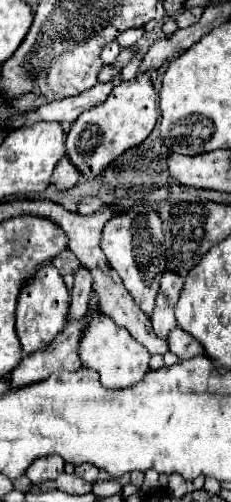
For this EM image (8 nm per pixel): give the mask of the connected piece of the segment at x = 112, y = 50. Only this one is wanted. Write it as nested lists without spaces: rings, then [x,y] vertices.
[[[117,42],[107,44],[107,46],[101,50],[101,60],[103,60],[103,64],[113,64],[115,58],[117,58],[117,54],[119,54],[119,50],[121,50],[121,46],[119,46]]]

